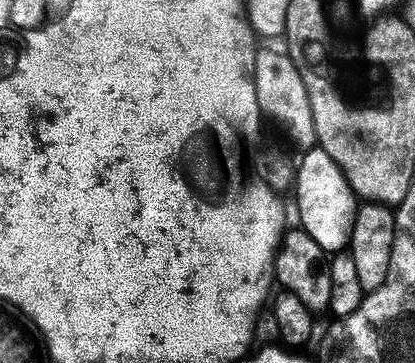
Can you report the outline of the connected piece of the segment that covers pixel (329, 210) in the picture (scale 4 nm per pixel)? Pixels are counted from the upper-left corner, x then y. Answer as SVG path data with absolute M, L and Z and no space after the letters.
M313 146L303 153L304 157L299 157L296 165L296 212L300 215L299 227L304 229L322 250L329 254L335 254L349 247L352 239L352 227L356 217L358 207L358 197L353 192L352 187L346 182L342 170L318 146Z

